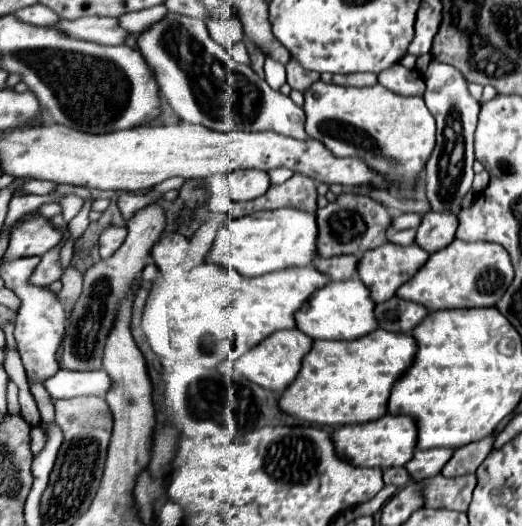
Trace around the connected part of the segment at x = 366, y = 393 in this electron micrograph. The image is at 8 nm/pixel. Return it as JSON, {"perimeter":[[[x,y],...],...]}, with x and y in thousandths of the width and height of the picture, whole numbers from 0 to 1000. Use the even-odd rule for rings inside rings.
{"perimeter":[[[718,625],[676,648],[603,648],[569,721],[534,759],[538,781],[600,808],[703,804],[741,785],[753,728],[787,698],[799,648],[787,637]]]}

